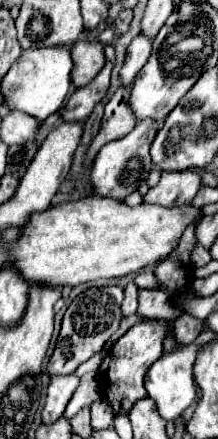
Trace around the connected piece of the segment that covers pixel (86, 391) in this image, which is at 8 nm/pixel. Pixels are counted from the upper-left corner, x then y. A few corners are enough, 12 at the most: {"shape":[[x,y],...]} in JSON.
{"shape":[[85,373],[71,397],[65,417],[71,419],[99,397],[95,373]]}

